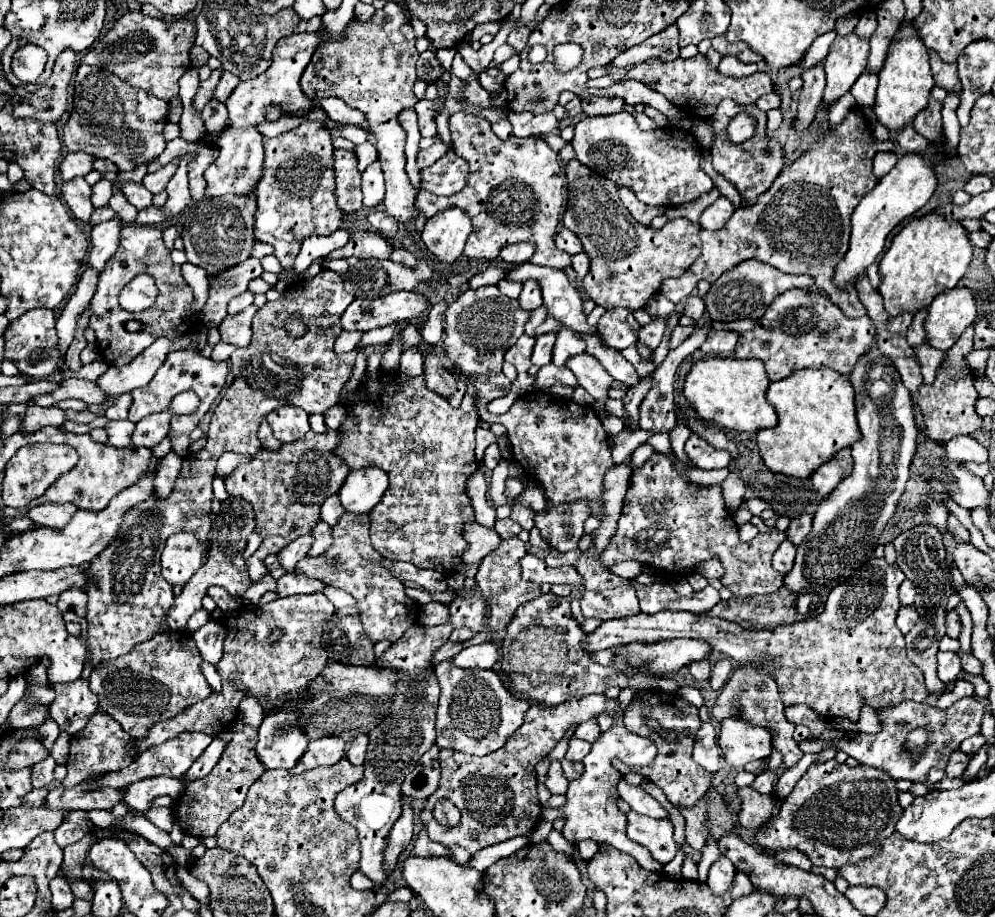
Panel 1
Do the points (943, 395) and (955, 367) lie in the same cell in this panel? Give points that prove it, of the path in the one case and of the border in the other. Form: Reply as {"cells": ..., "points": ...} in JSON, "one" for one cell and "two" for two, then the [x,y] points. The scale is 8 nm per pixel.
{"cells":"one","points":[[952,382]]}

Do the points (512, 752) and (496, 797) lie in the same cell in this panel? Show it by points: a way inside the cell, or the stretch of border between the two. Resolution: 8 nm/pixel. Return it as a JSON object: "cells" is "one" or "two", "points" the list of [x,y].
{"cells":"one","points":[[509,771]]}

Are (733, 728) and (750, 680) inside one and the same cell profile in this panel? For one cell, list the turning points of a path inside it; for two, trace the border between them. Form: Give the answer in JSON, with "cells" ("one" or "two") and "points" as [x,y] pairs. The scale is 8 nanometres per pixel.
{"cells":"two","points":[[718,728],[728,718],[739,718],[742,722],[749,725],[765,728],[773,733],[772,746],[774,750]]}

